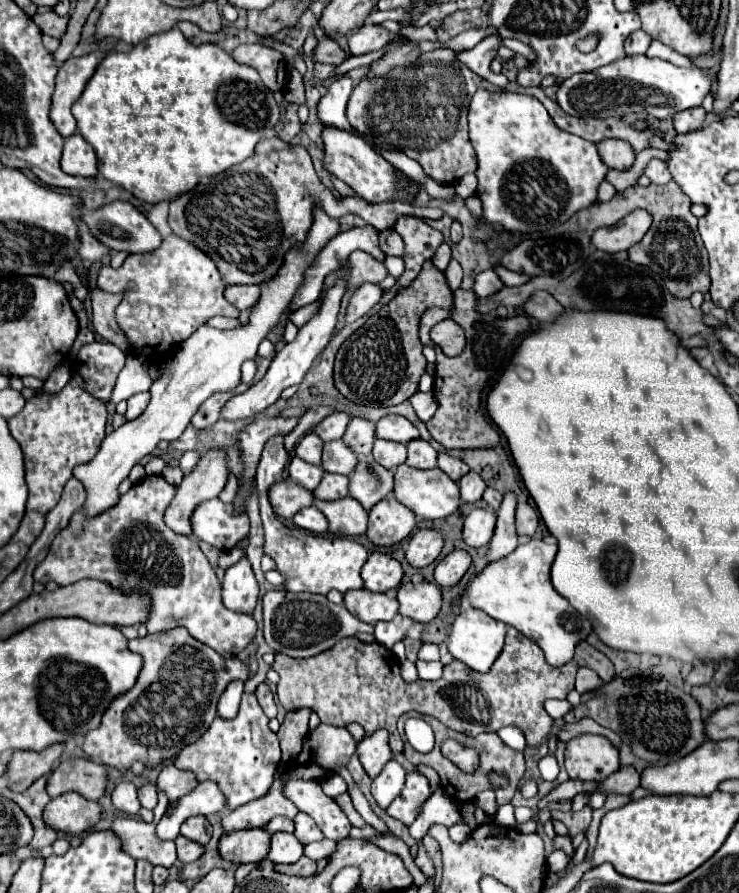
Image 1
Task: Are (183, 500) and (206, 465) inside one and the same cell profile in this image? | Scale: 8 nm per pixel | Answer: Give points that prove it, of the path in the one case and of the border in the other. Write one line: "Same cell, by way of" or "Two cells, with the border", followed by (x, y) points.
Same cell, by way of (192, 482)

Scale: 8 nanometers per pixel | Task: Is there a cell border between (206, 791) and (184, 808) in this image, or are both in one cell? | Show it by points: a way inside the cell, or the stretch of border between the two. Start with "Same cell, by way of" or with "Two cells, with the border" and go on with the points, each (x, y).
Same cell, by way of (195, 802)

